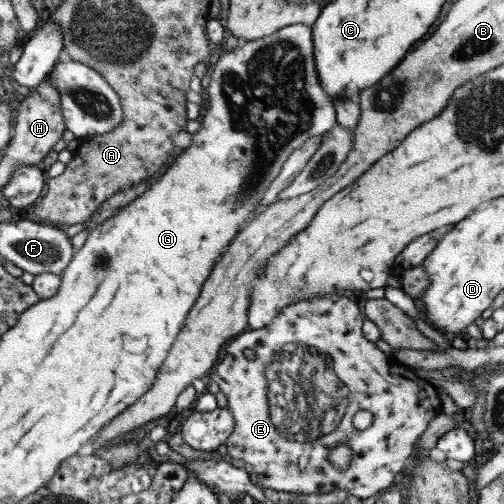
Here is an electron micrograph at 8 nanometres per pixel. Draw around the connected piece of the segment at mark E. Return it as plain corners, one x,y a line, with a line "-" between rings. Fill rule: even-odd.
335,293
334,295
325,295
324,297
315,297
310,301
297,301
279,311
275,318
271,319
263,328
247,328
241,334
225,344
222,355
218,362
214,364
213,372
209,378
225,396
226,407
232,414
234,427
231,434
224,442
227,454
233,458
235,463
248,468
249,473
254,477
254,481
262,489
271,489
283,495
295,493
299,495
308,494
327,494
340,490
347,490
349,496
359,500
369,498
375,493
381,493
402,478
405,465
411,460
414,454
414,445
421,433
427,428
431,419
434,419
441,410
441,402
436,391
436,387
430,384
423,376
410,367
399,363
397,360
385,355
377,349
374,342
363,338
362,320
359,314
357,302
347,296
347,294
-
249,348
255,352
255,358
248,360
243,355
243,350
-
357,410
368,410
372,414
371,424
363,431
356,431
351,425
351,417
-
339,443
345,443
352,450
352,457
345,470
339,470
330,465
328,461
329,451

